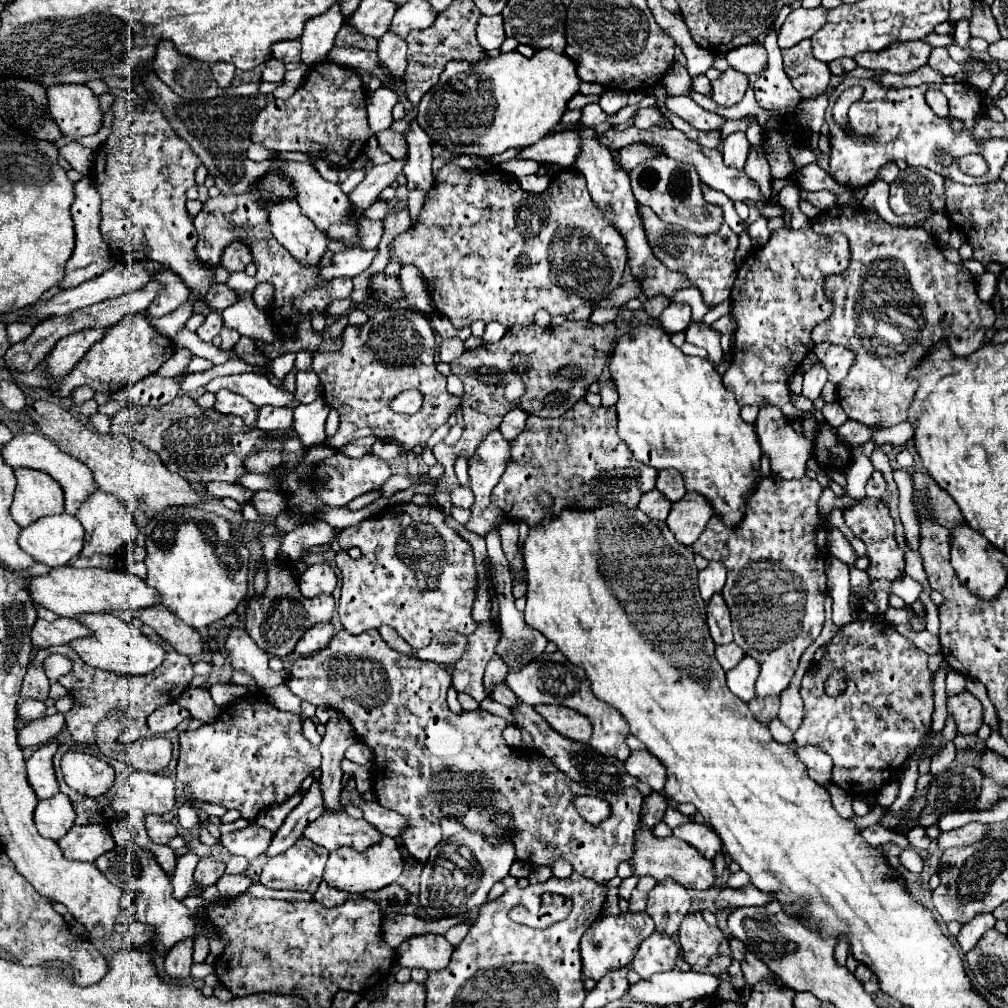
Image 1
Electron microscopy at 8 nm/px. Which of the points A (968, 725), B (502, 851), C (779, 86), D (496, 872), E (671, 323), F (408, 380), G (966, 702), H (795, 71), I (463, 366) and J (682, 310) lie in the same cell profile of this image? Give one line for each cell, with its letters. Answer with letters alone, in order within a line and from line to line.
A G
B D
C
E J
F
H
I

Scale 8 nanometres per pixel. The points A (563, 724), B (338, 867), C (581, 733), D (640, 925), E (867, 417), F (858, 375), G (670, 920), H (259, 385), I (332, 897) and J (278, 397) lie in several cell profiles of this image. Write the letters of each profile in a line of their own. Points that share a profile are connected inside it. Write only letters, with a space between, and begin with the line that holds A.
A C
B
D
E F
G
H J
I

